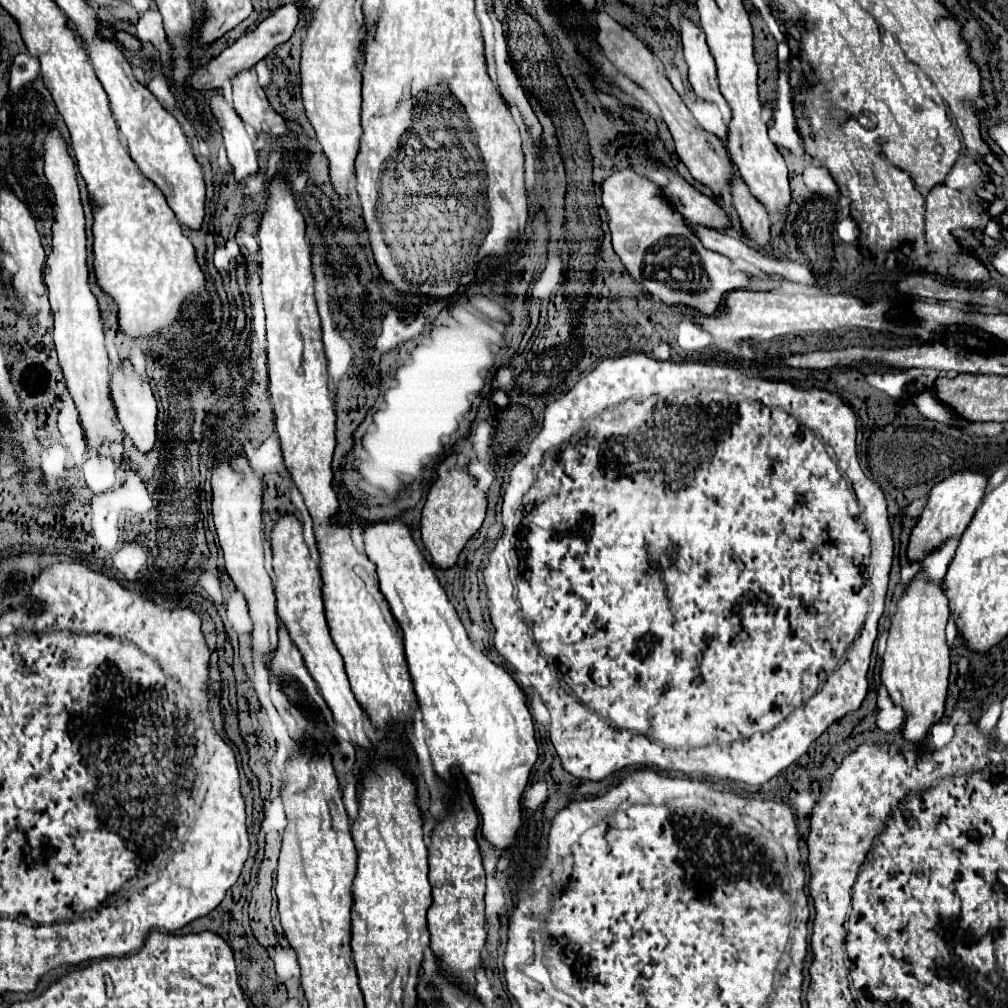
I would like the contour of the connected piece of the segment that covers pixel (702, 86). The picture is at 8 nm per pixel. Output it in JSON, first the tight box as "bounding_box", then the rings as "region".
{"bounding_box":[679,16,733,124],"region":[[[683,16],[679,20],[679,28],[681,28],[681,42],[683,42],[685,60],[689,66],[689,82],[693,86],[695,96],[717,104],[723,114],[723,122],[729,124],[733,112],[731,112],[727,100],[723,98],[723,94],[719,92],[717,66],[715,66],[715,58],[711,54],[711,48],[707,44],[705,32],[701,30],[699,24],[695,24],[687,16]]]}

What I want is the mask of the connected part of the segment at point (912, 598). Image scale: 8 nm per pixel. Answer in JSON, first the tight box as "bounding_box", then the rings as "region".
{"bounding_box":[881,582,949,744],"region":[[[913,582],[905,596],[897,602],[891,618],[887,650],[883,654],[881,682],[887,688],[895,706],[903,708],[903,740],[911,744],[925,744],[925,738],[935,722],[945,714],[947,686],[949,686],[949,648],[945,642],[945,626],[949,620],[947,596],[939,584]]]}

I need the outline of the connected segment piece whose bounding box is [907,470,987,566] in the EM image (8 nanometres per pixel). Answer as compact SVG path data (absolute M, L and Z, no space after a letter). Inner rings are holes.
M971 470L957 472L949 478L945 478L943 482L935 484L929 492L929 500L927 500L915 528L911 530L911 538L909 538L909 546L907 546L909 562L917 562L919 566L923 566L925 558L931 556L937 548L945 546L953 538L961 538L967 524L971 522L977 506L983 500L985 486L987 486L987 476L981 472L971 472Z

